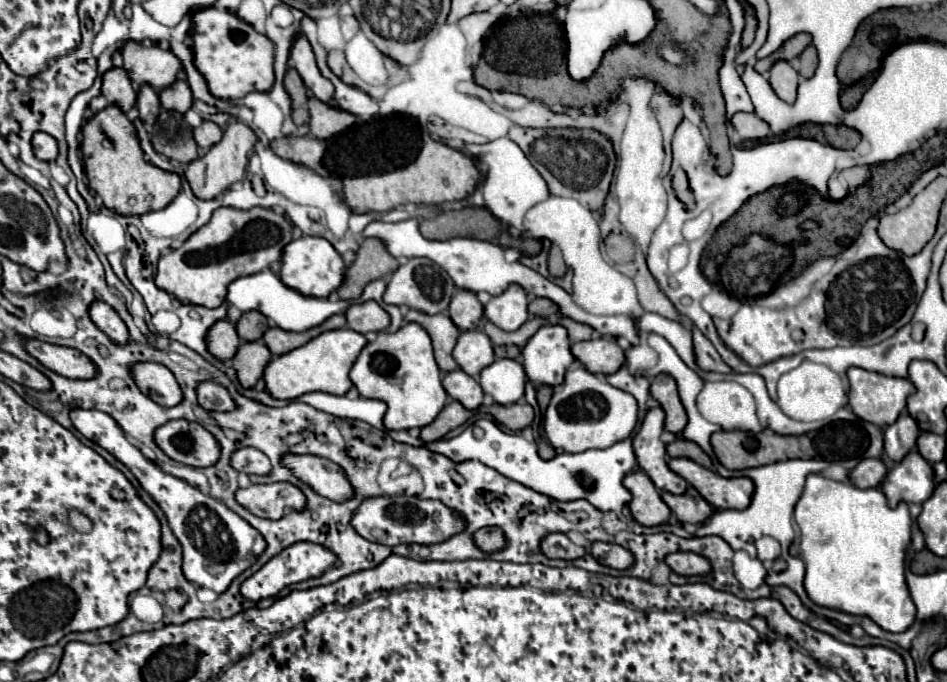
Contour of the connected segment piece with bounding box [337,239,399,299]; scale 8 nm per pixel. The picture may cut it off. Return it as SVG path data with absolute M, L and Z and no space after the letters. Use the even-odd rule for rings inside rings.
M365 239L357 251L353 265L345 269L343 285L337 289L339 299L355 299L361 295L363 287L375 279L391 275L399 267L379 239Z

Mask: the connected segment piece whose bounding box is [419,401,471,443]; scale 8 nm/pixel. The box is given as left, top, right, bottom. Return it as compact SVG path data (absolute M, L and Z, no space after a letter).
M451 401L449 405L443 407L443 411L437 415L437 419L433 423L429 423L427 427L421 429L421 441L423 443L431 443L441 439L447 431L463 425L467 419L471 417L471 413L457 401Z

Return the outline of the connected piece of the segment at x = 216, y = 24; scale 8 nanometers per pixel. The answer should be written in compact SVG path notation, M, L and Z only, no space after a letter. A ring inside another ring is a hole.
M205 7L191 15L193 21L193 63L205 77L211 95L219 99L241 99L253 91L269 91L273 85L273 43L257 33L249 23L237 15Z

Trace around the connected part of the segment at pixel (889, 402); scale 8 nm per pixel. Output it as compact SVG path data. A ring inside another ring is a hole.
M851 367L847 371L847 377L849 377L849 407L853 409L853 413L863 419L863 421L869 421L873 425L879 425L879 427L887 427L891 423L895 423L895 419L899 417L899 413L905 409L905 401L907 397L915 391L913 383L909 379L899 379L899 377L887 377L887 375L881 375L881 373L871 373L871 371L865 371L865 369L857 369L857 367Z

